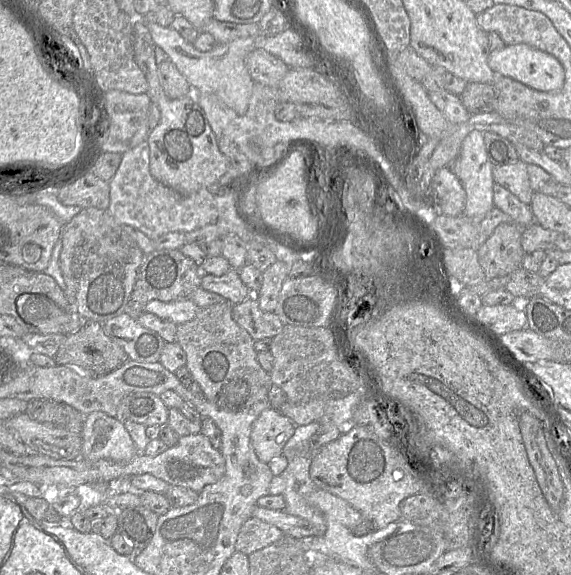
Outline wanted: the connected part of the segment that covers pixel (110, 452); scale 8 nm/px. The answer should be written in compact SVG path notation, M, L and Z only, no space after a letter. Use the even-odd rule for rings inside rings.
M100 411L85 416L82 430L82 459L128 461L137 454L139 452L122 420Z

